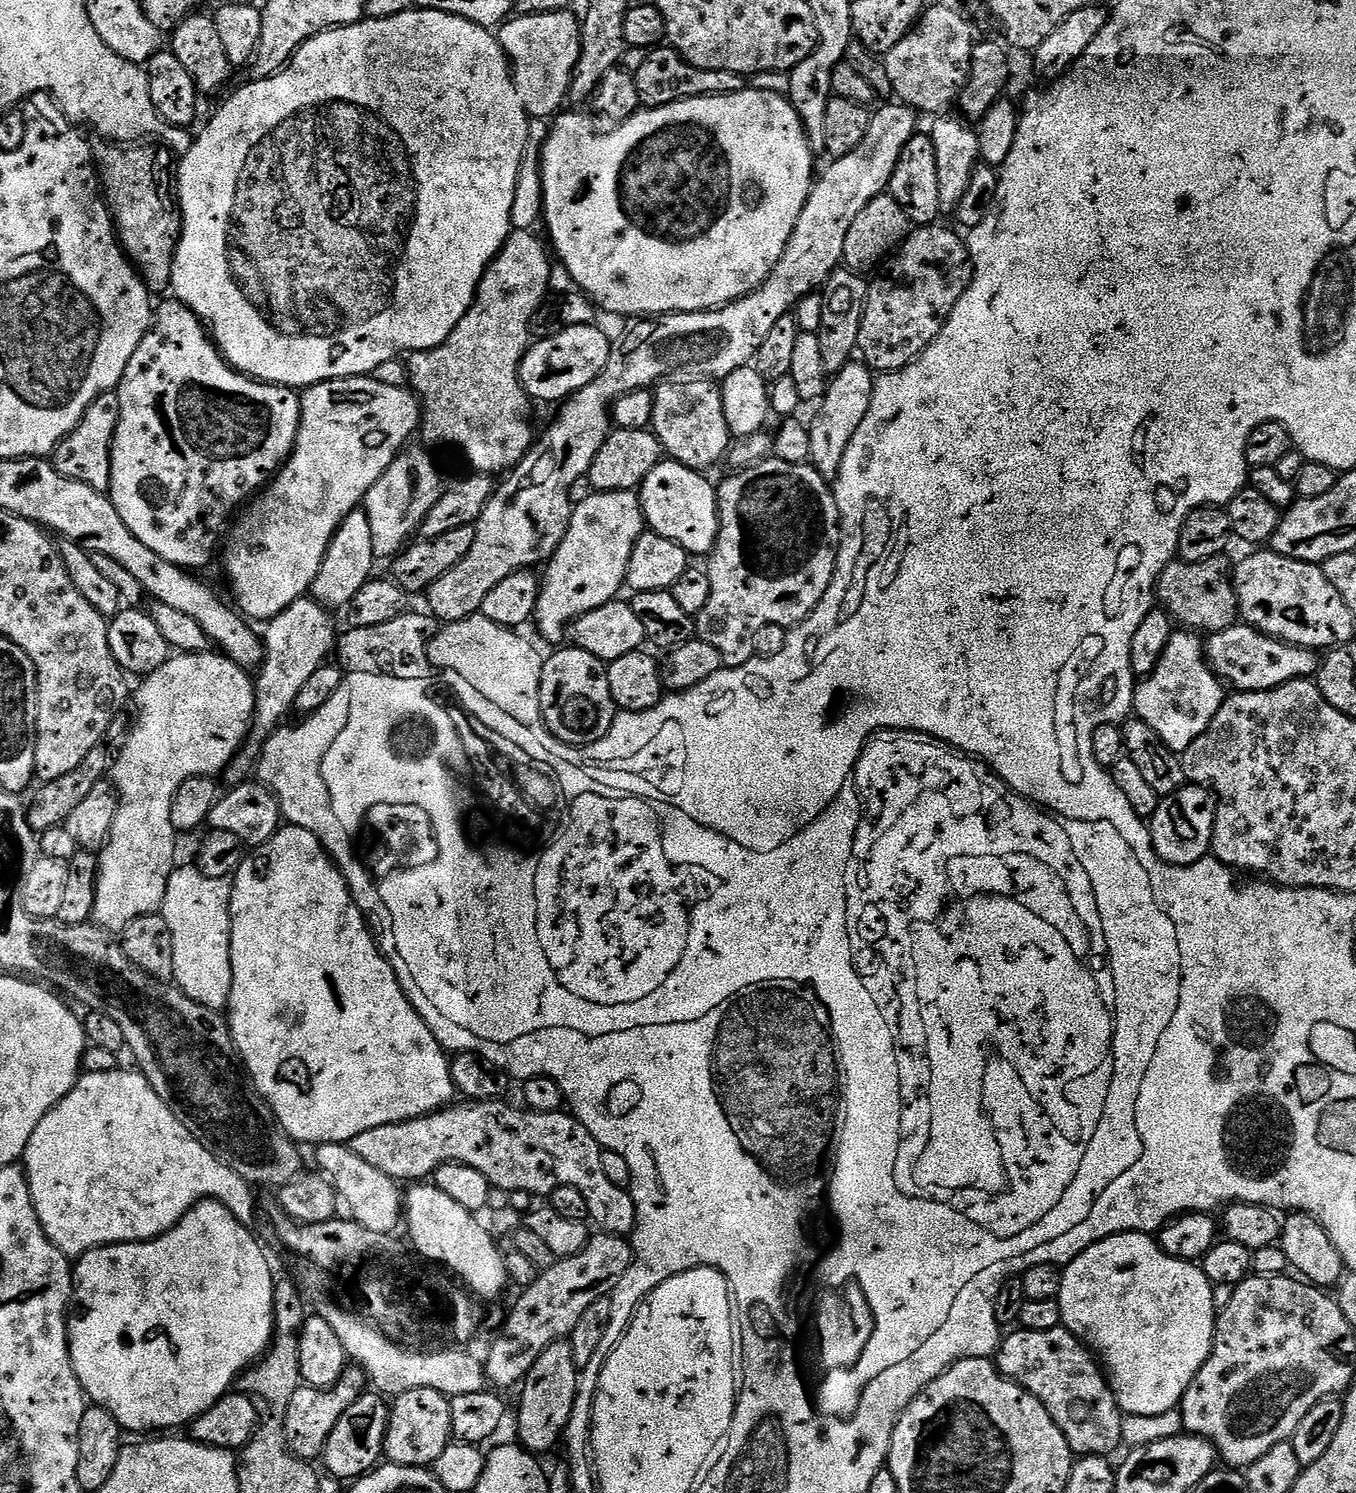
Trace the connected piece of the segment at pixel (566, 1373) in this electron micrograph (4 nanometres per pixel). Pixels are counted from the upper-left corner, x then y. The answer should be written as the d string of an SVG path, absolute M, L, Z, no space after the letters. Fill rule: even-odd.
M567 1339L550 1345L524 1375L518 1388L520 1409L516 1412L516 1424L520 1427L519 1443L529 1452L541 1454L561 1443L575 1402L577 1375L578 1365L574 1362Z

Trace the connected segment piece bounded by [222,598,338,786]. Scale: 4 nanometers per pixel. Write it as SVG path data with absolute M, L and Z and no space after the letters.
M301 598L293 601L292 604L286 606L284 610L278 613L267 621L265 632L262 632L264 642L264 663L260 665L254 676L254 708L252 710L252 723L250 731L246 737L246 743L241 747L240 751L232 757L231 763L224 769L222 776L229 781L229 785L235 786L243 784L249 779L248 776L253 775L254 765L257 763L260 755L260 749L264 747L269 736L276 731L277 727L285 723L284 720L288 715L293 715L296 707L296 699L298 693L302 691L302 686L306 686L306 681L309 680L314 670L325 667L327 656L333 655L338 639L338 628L332 625L333 613L324 605L319 604L317 600L311 598Z

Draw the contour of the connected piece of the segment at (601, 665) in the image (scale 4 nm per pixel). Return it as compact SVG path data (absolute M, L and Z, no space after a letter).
M564 646L553 652L556 653L544 660L538 685L544 725L564 744L583 746L598 742L610 730L618 711L610 694L608 664L575 646Z

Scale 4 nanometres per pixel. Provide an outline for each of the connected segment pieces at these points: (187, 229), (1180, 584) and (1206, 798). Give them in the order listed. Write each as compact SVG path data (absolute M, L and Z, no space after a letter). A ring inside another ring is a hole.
M421 8L400 12L397 16L387 16L381 20L365 18L359 24L346 24L342 28L329 28L327 32L319 32L295 52L273 76L253 79L253 84L240 88L216 113L212 121L201 130L193 139L188 152L183 153L178 164L178 207L182 227L180 240L176 244L176 257L172 262L172 282L170 285L175 299L180 300L193 314L210 329L210 335L220 350L220 355L232 365L238 372L251 376L254 380L263 380L266 384L282 384L285 388L303 390L312 384L320 384L324 380L337 380L343 376L363 376L371 374L378 366L378 362L395 360L401 354L425 352L428 348L436 348L444 342L452 333L454 326L458 324L466 314L466 310L472 305L472 299L476 297L476 287L484 272L492 263L492 259L500 253L500 250L508 235L514 231L511 224L511 210L514 205L516 182L519 179L520 164L529 151L528 121L530 119L524 110L524 103L518 98L518 90L512 82L512 69L510 61L504 55L499 39L492 36L487 27L475 24L473 20L467 20L461 16L455 16L449 12L435 12L433 8Z
M1224 556L1206 558L1206 562L1186 562L1179 558L1167 564L1156 581L1155 599L1181 629L1197 634L1226 630L1237 623L1240 607L1232 584L1230 564Z
M1189 782L1181 786L1177 792L1163 797L1150 812L1152 845L1158 858L1162 858L1168 864L1190 866L1209 855L1216 805L1207 788L1200 788Z

